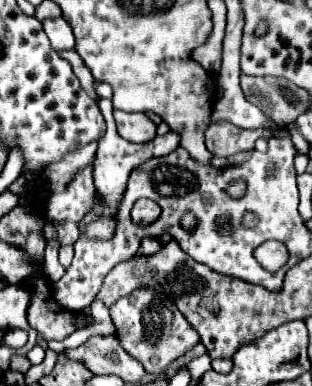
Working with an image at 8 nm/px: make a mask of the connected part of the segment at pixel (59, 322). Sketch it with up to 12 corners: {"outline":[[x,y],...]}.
{"outline":[[43,272],[23,280],[29,326],[45,340],[77,330],[75,312],[57,304]]}

